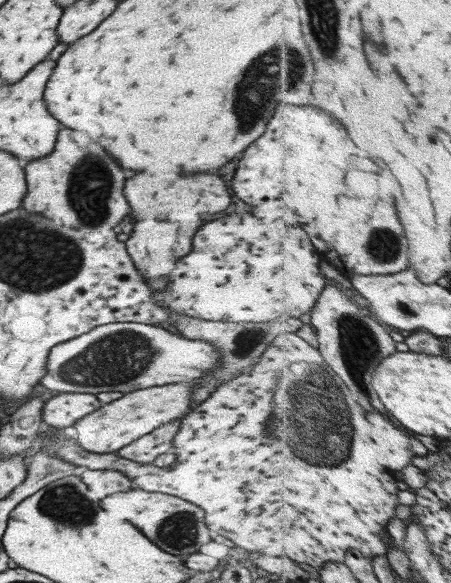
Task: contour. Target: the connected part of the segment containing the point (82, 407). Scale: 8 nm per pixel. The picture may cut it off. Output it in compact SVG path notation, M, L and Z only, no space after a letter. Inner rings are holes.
M59 393L45 400L43 421L47 426L70 431L78 420L101 406L102 402L91 393Z

